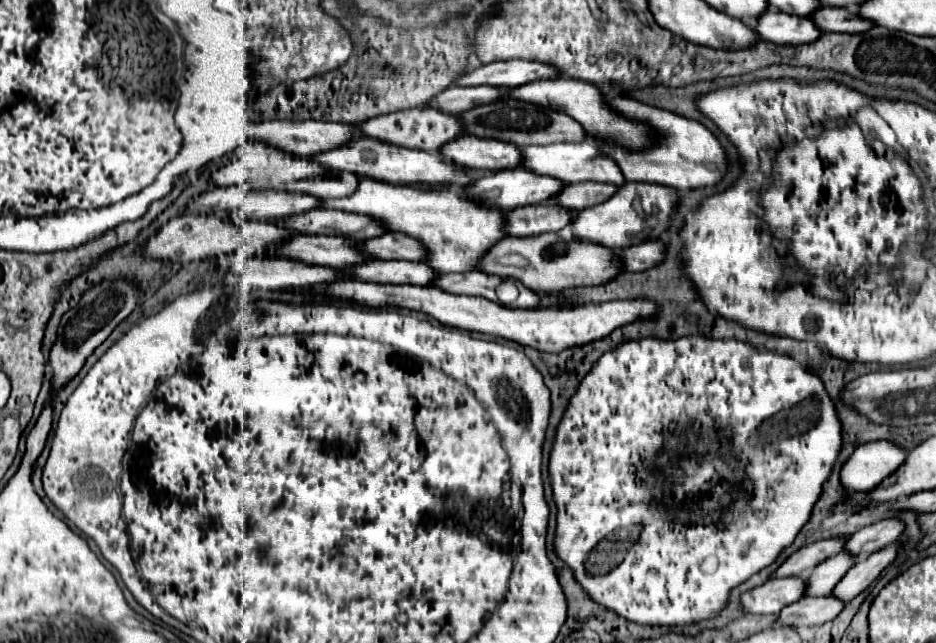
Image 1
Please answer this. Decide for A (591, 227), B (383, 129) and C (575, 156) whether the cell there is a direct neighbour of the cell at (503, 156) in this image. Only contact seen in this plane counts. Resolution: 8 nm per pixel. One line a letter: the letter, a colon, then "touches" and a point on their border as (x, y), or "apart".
A: apart
B: touches (449, 141)
C: touches (521, 156)

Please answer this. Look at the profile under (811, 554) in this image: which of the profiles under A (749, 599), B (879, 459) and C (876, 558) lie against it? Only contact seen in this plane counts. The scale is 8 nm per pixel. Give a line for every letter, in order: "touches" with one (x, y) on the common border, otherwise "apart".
A: touches (788, 576)
B: apart
C: apart

